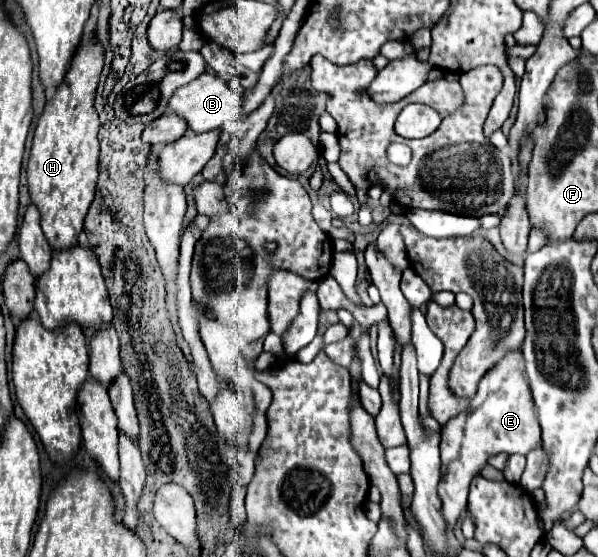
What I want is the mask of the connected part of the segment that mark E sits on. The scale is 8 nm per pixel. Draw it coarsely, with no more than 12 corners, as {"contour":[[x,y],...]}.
{"contour":[[520,352],[442,428],[438,496],[450,532],[474,474],[540,446]]}

